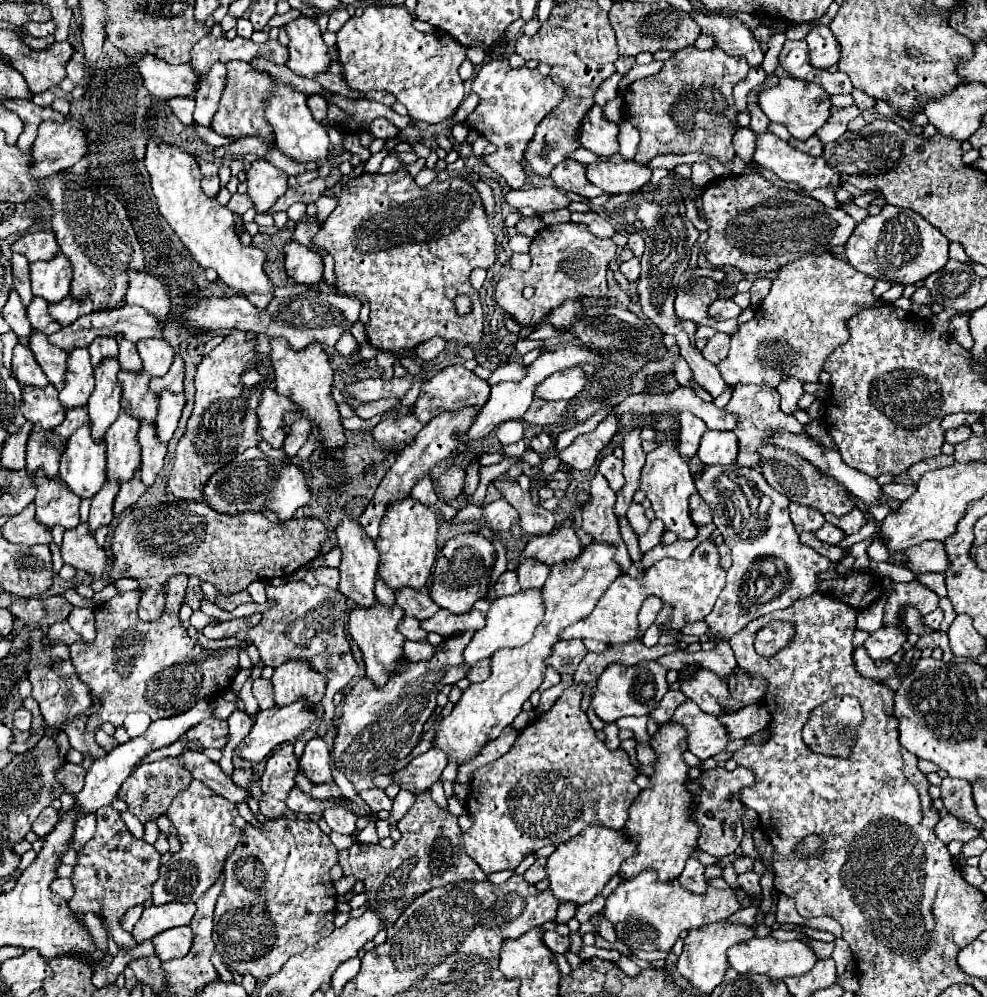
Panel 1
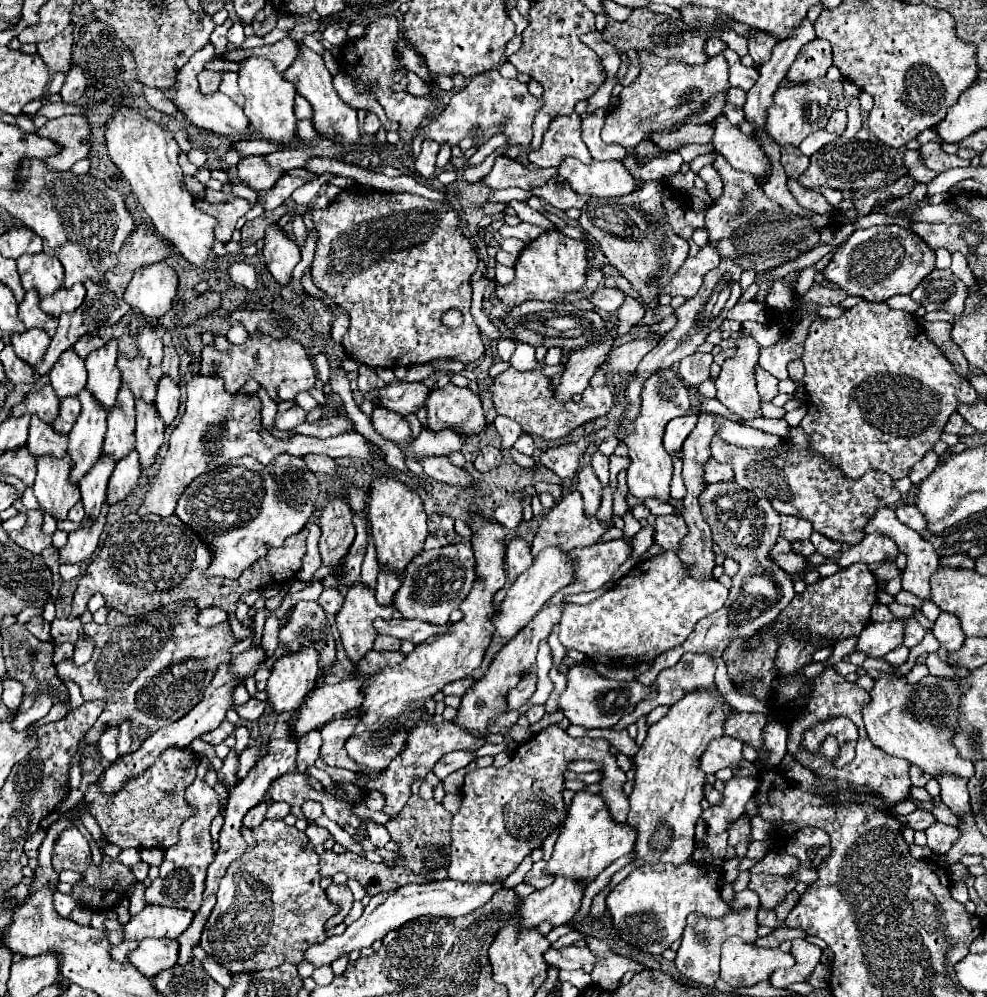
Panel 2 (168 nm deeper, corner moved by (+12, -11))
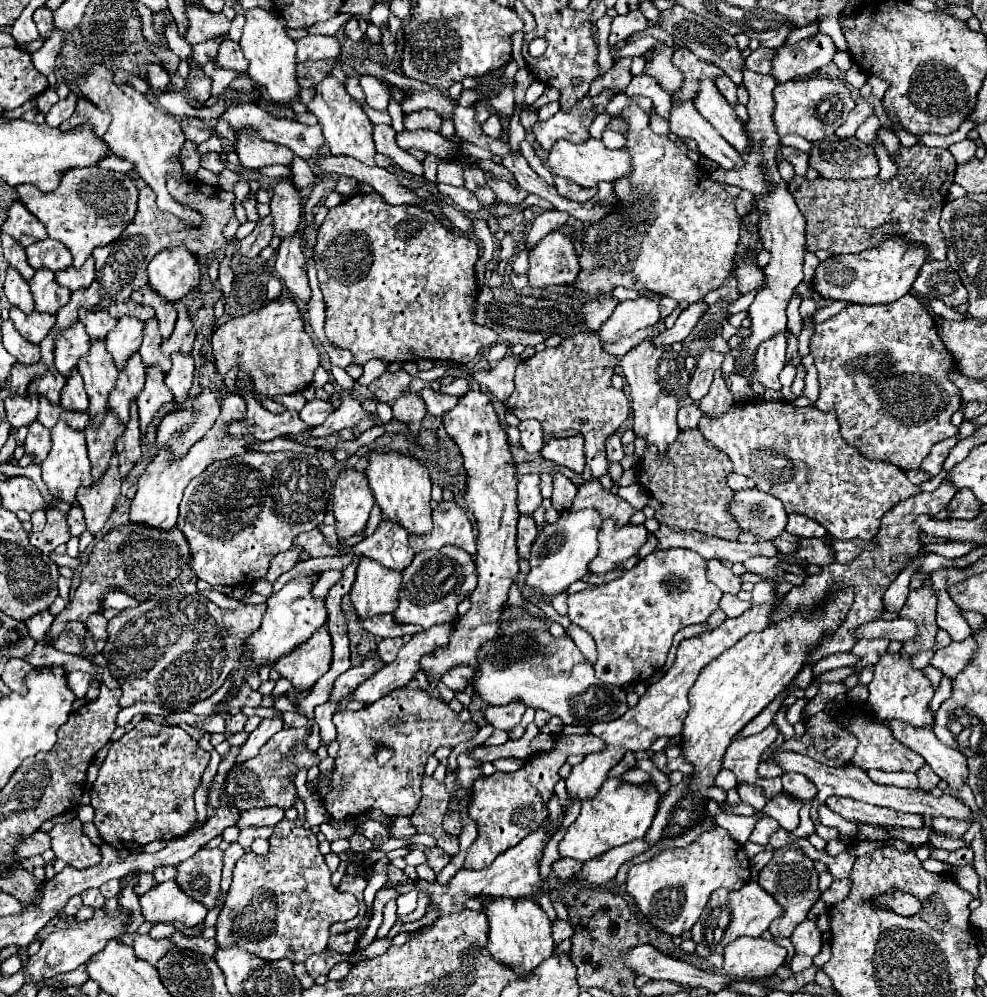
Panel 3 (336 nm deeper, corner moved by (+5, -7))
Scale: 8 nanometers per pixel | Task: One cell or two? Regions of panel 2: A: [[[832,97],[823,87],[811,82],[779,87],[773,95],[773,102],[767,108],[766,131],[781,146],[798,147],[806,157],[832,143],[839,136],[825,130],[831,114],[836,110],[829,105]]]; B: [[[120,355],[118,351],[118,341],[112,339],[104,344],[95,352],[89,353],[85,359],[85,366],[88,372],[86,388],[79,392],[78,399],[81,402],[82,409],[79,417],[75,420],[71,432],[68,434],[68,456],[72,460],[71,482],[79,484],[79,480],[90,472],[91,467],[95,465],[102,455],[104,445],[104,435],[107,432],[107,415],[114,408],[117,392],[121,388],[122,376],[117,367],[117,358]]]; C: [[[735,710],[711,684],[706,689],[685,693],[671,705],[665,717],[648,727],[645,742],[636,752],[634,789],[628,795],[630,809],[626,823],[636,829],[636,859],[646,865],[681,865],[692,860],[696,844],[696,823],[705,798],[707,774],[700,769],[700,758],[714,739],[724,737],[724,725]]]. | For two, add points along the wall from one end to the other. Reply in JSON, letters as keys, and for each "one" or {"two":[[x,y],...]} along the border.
{"A":{"two":[[824,130],[820,129],[812,132],[798,146]]},"B":{"two":[[86,388],[94,399],[108,411]]},"C":"one"}

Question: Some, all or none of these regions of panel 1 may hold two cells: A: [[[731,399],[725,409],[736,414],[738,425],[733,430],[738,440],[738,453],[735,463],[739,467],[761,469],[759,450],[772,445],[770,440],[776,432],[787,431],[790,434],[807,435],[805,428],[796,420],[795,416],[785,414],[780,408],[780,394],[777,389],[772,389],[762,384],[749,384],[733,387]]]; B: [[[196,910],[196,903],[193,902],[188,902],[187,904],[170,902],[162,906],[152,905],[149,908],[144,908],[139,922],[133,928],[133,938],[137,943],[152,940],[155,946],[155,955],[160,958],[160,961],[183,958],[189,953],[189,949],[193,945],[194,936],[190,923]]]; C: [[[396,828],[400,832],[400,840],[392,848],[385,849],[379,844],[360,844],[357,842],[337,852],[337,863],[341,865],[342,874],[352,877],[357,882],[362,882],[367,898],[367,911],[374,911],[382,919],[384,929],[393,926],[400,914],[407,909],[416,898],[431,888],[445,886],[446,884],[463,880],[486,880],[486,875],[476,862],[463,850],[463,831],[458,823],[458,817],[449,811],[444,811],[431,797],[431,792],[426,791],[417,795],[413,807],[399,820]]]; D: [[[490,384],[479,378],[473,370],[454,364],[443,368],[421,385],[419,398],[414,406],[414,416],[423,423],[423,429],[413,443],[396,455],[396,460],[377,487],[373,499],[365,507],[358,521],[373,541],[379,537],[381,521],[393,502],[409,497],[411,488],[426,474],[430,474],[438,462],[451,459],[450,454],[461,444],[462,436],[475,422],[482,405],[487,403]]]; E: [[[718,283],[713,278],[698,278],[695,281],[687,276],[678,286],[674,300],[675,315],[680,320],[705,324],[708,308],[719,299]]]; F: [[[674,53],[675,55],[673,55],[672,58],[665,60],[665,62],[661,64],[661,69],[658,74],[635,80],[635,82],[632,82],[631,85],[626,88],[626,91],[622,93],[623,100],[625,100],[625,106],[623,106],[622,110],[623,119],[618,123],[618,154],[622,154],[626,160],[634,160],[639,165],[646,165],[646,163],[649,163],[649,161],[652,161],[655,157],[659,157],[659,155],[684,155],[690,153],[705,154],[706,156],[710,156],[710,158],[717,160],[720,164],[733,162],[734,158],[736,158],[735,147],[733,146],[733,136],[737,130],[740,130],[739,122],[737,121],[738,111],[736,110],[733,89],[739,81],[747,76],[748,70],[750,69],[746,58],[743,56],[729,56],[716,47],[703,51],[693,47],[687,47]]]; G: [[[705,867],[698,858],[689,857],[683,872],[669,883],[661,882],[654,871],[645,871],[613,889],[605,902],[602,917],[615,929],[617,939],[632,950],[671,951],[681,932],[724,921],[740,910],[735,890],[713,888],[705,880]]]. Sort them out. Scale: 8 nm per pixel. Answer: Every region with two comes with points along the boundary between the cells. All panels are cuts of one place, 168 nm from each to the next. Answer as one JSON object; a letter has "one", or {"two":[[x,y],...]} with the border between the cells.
{"A":"one","B":{"two":[[189,925],[183,924],[169,928],[151,939]]},"C":"one","D":{"two":[[481,406],[476,404],[462,406],[457,409],[448,409],[434,415],[423,425]]},"E":"one","F":{"two":[[623,118],[638,131],[639,141],[634,159]]},"G":{"two":[[677,879],[685,889],[693,893],[704,893],[706,886],[710,883]]}}

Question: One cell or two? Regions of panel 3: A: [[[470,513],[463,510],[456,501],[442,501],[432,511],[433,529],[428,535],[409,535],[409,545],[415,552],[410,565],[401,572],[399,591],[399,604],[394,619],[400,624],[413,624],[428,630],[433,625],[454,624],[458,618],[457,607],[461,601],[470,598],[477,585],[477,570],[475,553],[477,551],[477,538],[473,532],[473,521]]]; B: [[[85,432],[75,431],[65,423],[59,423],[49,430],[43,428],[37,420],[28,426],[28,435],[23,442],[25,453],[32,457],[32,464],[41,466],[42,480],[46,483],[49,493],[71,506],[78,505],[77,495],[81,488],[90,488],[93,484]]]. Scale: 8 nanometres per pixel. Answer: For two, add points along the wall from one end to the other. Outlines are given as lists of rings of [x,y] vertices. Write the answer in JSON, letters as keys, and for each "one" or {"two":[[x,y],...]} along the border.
{"A":{"two":[[415,553],[420,550],[440,548],[445,544],[453,544],[464,548],[474,556]]},"B":{"two":[[51,430],[50,448],[41,466]]}}

